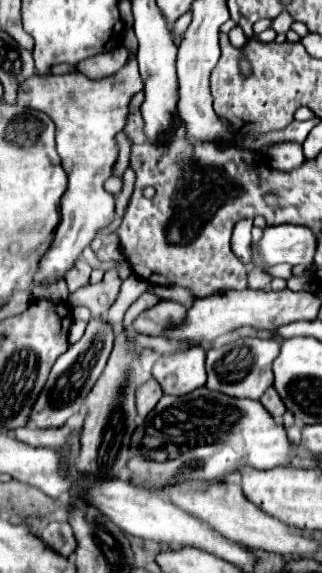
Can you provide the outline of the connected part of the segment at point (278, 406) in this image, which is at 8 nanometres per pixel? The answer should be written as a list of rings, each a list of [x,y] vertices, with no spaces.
[[[270,386],[264,394],[262,394],[262,398],[260,398],[260,402],[264,404],[264,408],[278,420],[278,422],[282,422],[282,414],[286,412],[286,406],[284,406],[284,402],[280,400],[280,396],[276,394],[276,390],[274,390],[274,386]]]

